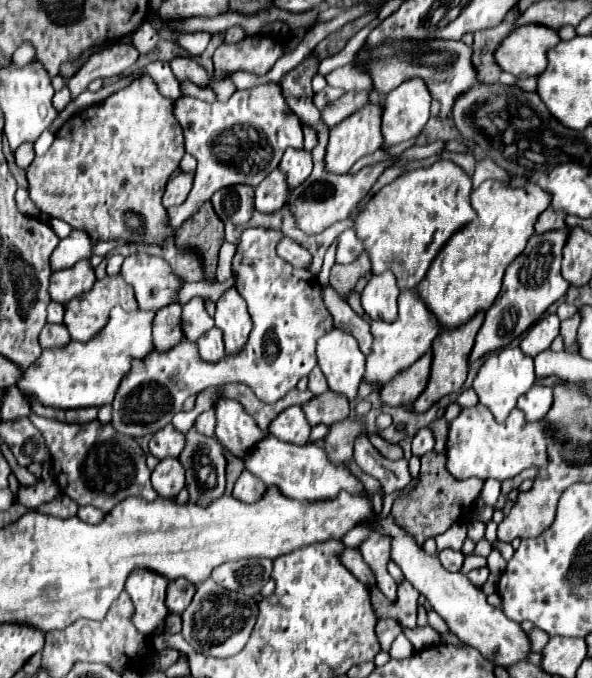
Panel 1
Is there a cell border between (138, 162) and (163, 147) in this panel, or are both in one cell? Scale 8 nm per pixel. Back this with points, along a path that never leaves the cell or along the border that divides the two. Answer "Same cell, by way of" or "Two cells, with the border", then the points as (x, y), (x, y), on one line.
Same cell, by way of (152, 156)

